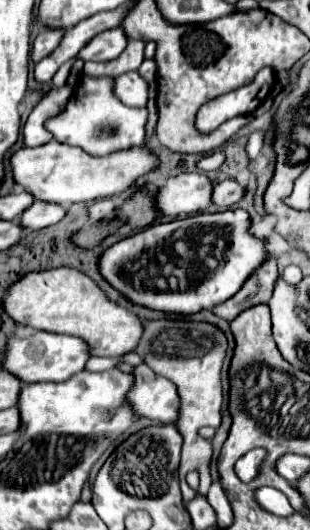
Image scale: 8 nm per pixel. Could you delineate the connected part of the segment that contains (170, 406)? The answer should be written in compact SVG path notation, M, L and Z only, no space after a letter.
M139 364L135 368L135 378L137 378L137 386L129 396L133 408L141 416L151 418L155 422L177 424L179 406L181 406L177 386L171 380L155 374L145 364Z

